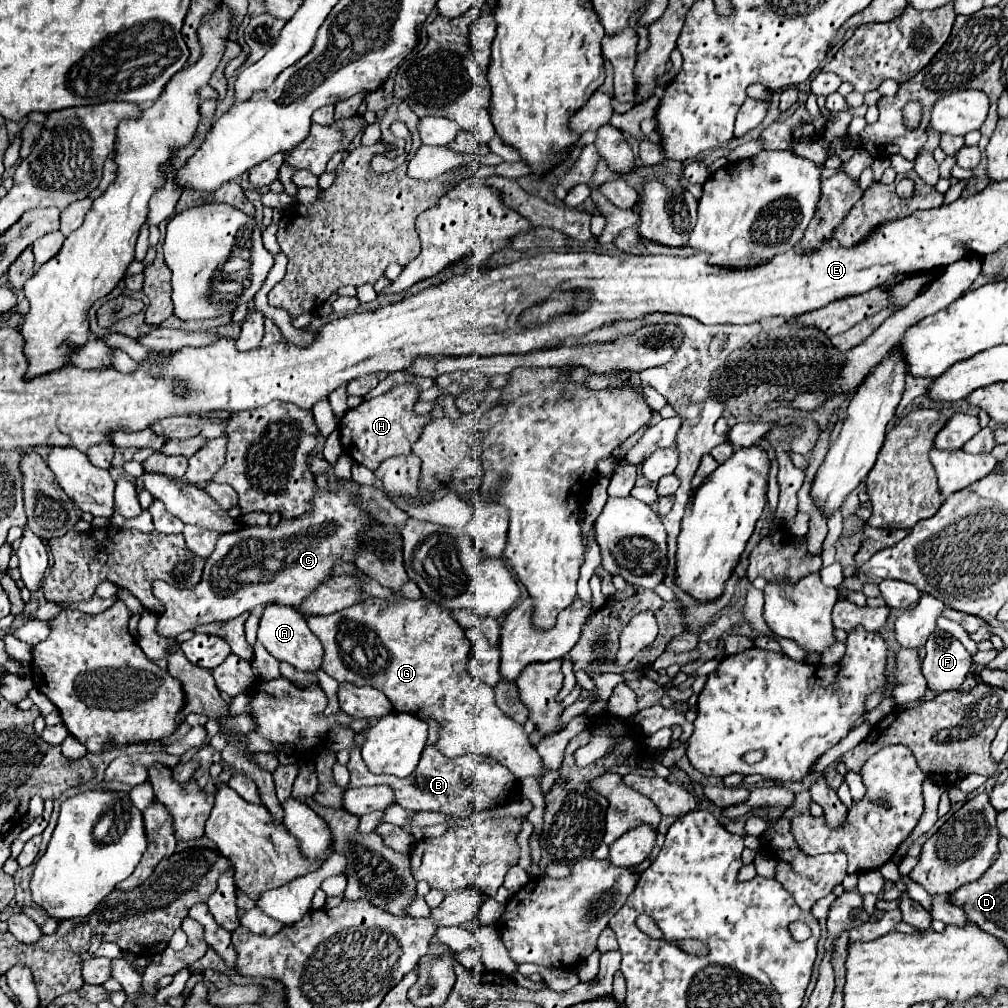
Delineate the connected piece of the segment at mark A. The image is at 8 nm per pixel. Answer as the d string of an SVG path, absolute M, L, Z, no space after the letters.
M274 602L268 604L268 606L264 608L262 618L260 618L258 642L262 642L264 648L266 648L276 660L284 660L284 662L296 666L298 670L314 672L314 670L320 668L320 664L322 664L322 644L320 644L320 640L310 632L304 614L298 612L298 608L294 608L294 606L274 604Z

